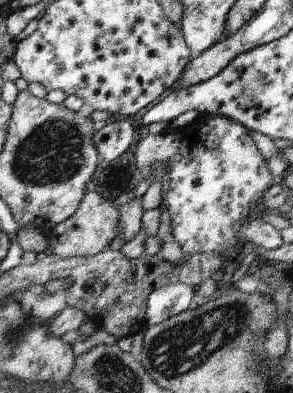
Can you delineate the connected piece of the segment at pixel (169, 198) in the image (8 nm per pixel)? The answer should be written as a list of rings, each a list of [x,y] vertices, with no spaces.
[[[201,113],[191,124],[183,128],[171,129],[160,135],[149,133],[139,141],[133,159],[135,166],[141,170],[150,184],[154,181],[152,164],[159,161],[166,166],[166,173],[161,177],[161,202],[167,208],[174,240],[187,255],[201,252],[218,252],[223,255],[231,248],[235,248],[241,224],[251,216],[251,208],[258,204],[257,200],[271,186],[274,177],[271,176],[265,158],[261,156],[257,144],[251,137],[250,130],[223,115]]]

